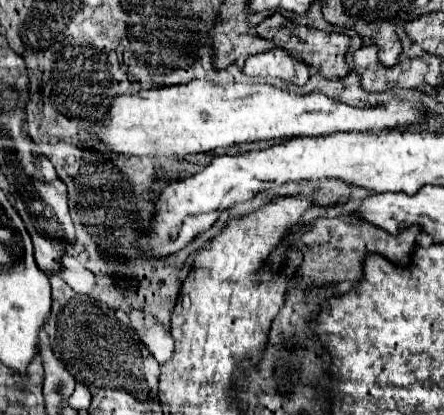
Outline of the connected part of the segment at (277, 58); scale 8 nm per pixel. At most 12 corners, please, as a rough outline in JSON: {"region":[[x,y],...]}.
{"region":[[282,49],[248,57],[250,77],[276,77],[294,85],[310,79],[310,67]]}

